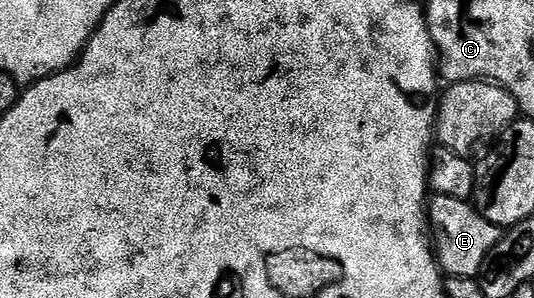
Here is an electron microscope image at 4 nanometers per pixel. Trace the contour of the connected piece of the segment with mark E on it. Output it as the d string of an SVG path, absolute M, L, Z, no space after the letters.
M435 195L428 204L428 227L438 258L438 266L447 277L477 277L486 266L492 249L498 245L500 229L488 222L469 200Z

